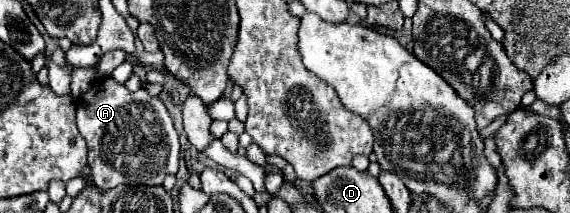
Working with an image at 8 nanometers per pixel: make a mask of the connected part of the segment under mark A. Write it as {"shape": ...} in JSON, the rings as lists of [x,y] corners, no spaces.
{"shape":[[[113,78],[99,80],[77,102],[77,126],[87,142],[91,168],[89,180],[101,192],[119,184],[163,184],[167,174],[177,174],[179,138],[173,120],[157,96],[149,96],[143,88],[129,92]]]}

